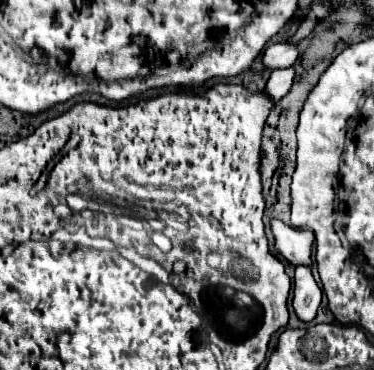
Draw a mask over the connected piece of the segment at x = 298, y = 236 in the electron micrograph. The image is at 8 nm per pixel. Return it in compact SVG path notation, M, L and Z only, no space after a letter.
M272 220L272 232L276 238L276 250L280 258L284 258L286 262L294 266L310 264L314 232L292 228L290 224L284 224L282 220Z

